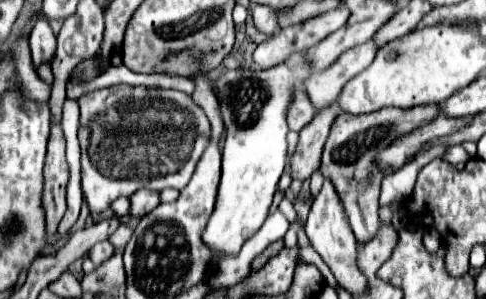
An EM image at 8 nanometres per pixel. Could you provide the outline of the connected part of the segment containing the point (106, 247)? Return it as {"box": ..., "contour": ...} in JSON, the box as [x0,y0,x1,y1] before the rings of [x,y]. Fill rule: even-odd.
{"box":[89,241,115,267],"contour":[[[101,241],[101,243],[97,243],[91,251],[89,251],[89,259],[99,267],[105,259],[109,259],[111,255],[115,253],[115,247],[109,243],[109,241]]]}

